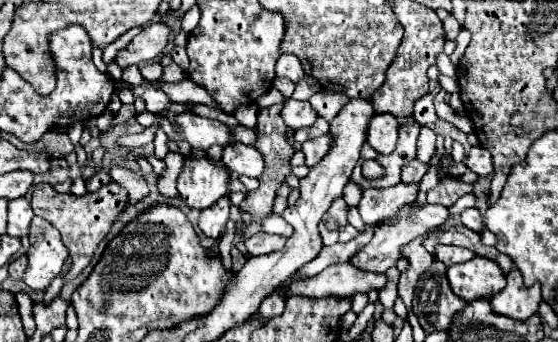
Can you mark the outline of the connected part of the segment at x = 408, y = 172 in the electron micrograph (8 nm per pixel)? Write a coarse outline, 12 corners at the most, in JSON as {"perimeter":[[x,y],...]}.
{"perimeter":[[413,160],[401,170],[401,182],[419,182],[427,164]]}

